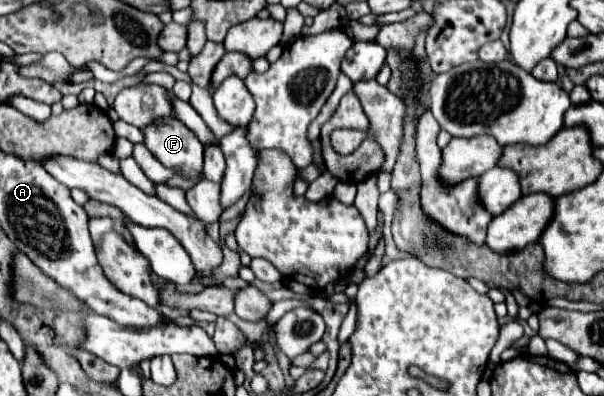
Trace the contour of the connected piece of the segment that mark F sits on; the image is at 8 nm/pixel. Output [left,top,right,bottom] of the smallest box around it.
[142,119,204,179]

